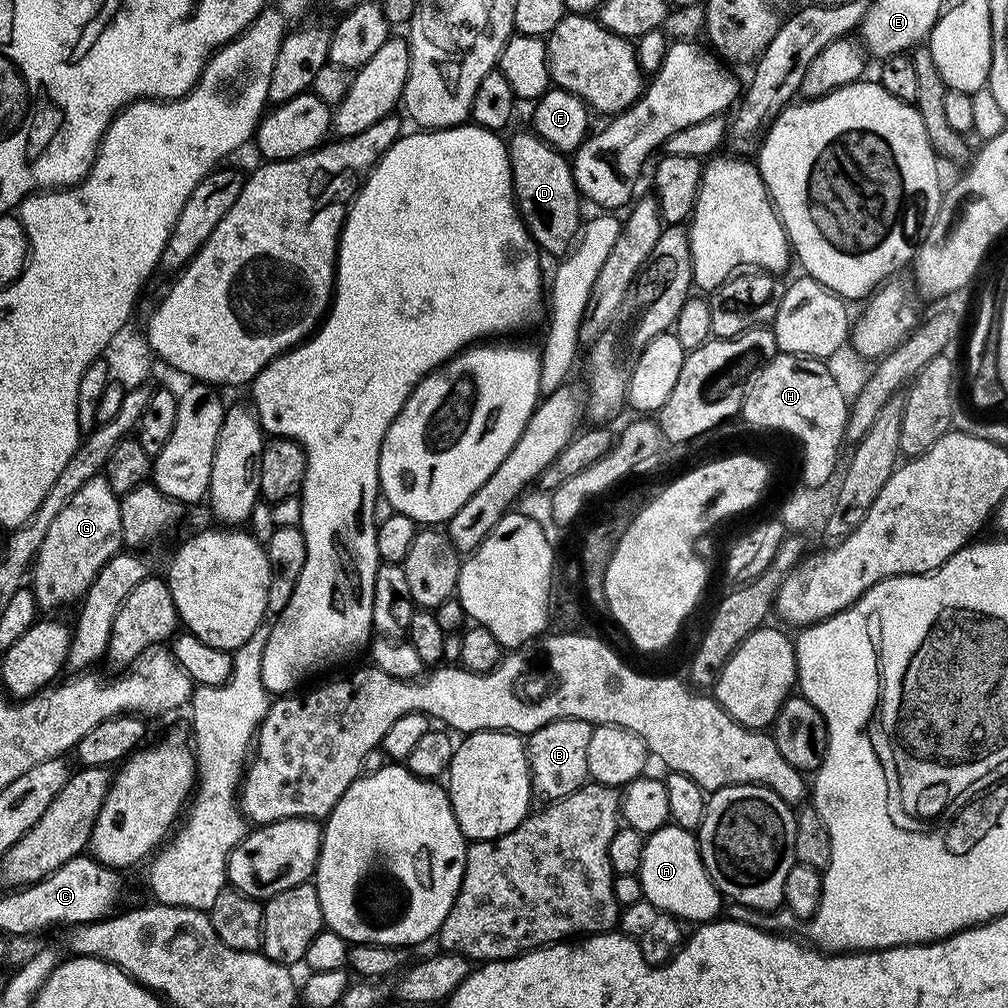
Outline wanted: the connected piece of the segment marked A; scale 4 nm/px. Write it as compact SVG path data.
M669 823L645 840L648 841L644 844L638 869L644 900L652 903L657 913L667 914L680 922L711 922L717 919L721 915L722 893L717 890L700 856L699 839L689 829Z

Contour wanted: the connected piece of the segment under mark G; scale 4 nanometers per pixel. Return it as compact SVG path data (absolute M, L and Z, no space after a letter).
M92 476L69 498L68 505L56 512L50 530L46 530L30 573L37 609L44 611L45 608L48 611L45 613L56 614L67 604L83 601L102 566L118 555L123 544L120 497L110 490L107 476Z

